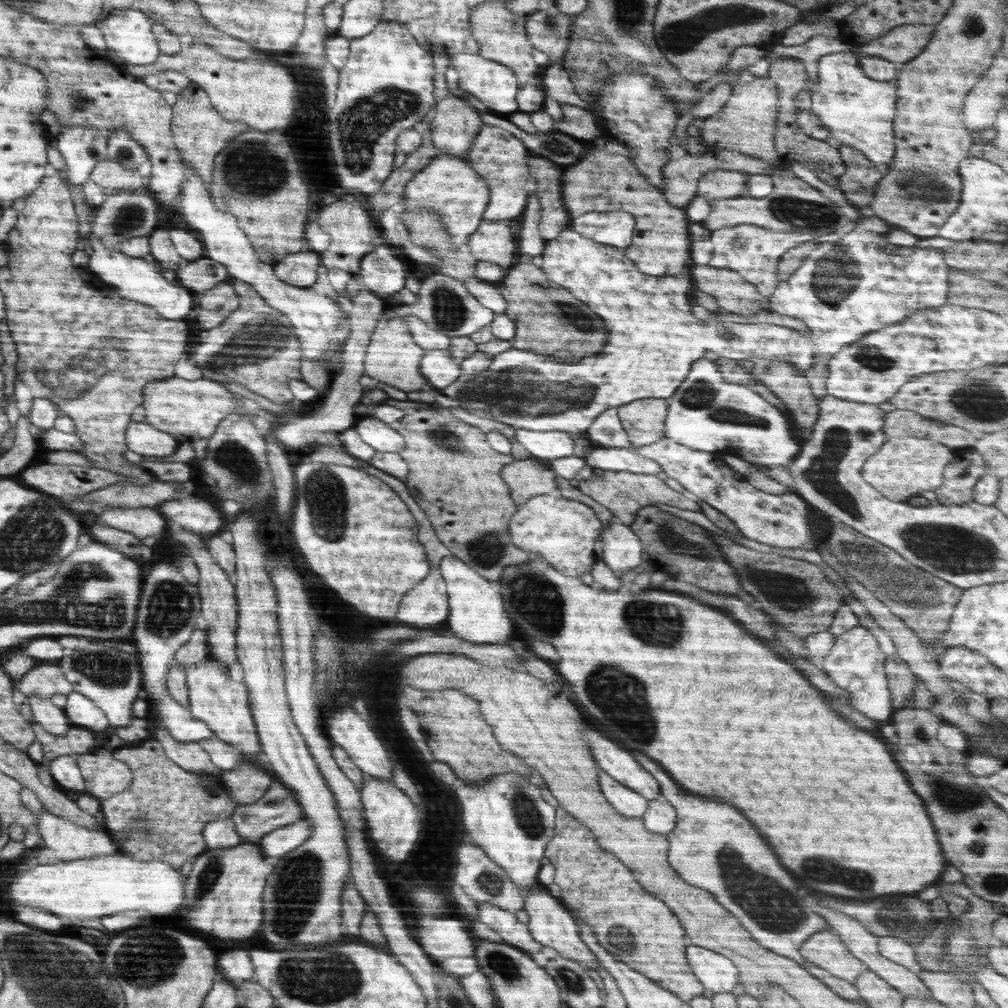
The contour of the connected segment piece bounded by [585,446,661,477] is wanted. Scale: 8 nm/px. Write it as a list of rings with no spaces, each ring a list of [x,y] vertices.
[[[596,447],[585,462],[588,466],[604,470],[623,470],[653,477],[661,471],[658,462],[620,447]]]

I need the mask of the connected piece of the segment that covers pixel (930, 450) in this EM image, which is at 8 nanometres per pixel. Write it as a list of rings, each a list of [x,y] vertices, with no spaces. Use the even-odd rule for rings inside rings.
[[[896,438],[887,440],[876,454],[872,454],[862,466],[861,473],[864,480],[886,498],[900,502],[940,487],[944,468],[952,460],[952,452],[938,442],[924,438]]]

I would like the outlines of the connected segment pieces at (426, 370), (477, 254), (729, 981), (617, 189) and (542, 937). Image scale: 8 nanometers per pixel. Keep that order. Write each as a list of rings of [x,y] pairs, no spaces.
[[[432,350],[422,356],[422,374],[436,388],[446,388],[460,376],[460,366],[448,350]]]
[[[482,219],[467,244],[474,258],[500,264],[507,270],[512,267],[516,256],[516,242],[508,222],[488,222]]]
[[[693,945],[686,948],[685,955],[705,989],[709,988],[713,993],[730,992],[739,983],[738,969],[727,956]]]
[[[586,141],[584,143],[585,153],[574,164],[563,166],[563,173],[561,174],[562,186],[564,186],[562,188],[562,202],[568,208],[570,218],[574,220],[587,212],[617,210],[629,212],[635,216],[635,228],[631,246],[628,247],[628,252],[632,248],[632,252],[630,252],[632,256],[630,254],[626,254],[626,256],[634,260],[634,264],[640,268],[640,272],[644,272],[648,276],[676,276],[678,272],[682,272],[682,268],[690,264],[691,248],[691,238],[688,234],[690,220],[685,216],[685,211],[668,204],[662,190],[650,184],[647,177],[635,167],[635,164],[628,157],[596,149]]]
[[[532,887],[525,891],[523,910],[528,913],[529,919],[527,927],[533,940],[536,940],[544,947],[550,947],[559,952],[566,959],[572,959],[582,966],[588,966],[592,970],[597,970],[598,959],[595,954],[588,949],[579,936],[579,926],[571,912],[558,900],[550,895],[549,891],[543,887]]]

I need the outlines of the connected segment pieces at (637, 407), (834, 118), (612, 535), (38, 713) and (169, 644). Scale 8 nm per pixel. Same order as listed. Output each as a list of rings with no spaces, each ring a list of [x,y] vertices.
[[[640,399],[623,404],[617,409],[619,421],[631,446],[646,446],[665,437],[667,399]]]
[[[831,53],[820,57],[818,60],[818,83],[810,87],[807,80],[806,90],[810,91],[812,98],[811,110],[822,121],[824,126],[830,130],[830,134],[838,144],[844,147],[850,147],[860,151],[868,160],[877,164],[881,168],[886,168],[892,162],[895,155],[895,136],[893,123],[896,119],[896,101],[897,101],[897,80],[879,81],[872,77],[866,76],[857,60],[858,55],[854,53]]]
[[[615,517],[601,533],[603,551],[600,559],[619,578],[636,568],[644,560],[640,557],[643,545],[629,525],[622,524]]]
[[[31,694],[29,703],[34,720],[55,737],[65,736],[65,732],[72,728],[72,723],[64,710],[52,704],[50,699],[41,699],[38,695]]]
[[[162,559],[157,561],[146,576],[144,590],[140,594],[136,628],[132,643],[136,645],[141,660],[141,673],[144,694],[150,710],[159,720],[161,727],[177,740],[177,743],[200,741],[203,738],[214,738],[213,732],[203,720],[198,720],[179,702],[176,702],[167,691],[166,675],[174,655],[181,649],[196,628],[202,625],[201,603],[196,584],[188,582],[179,571],[177,560]]]

